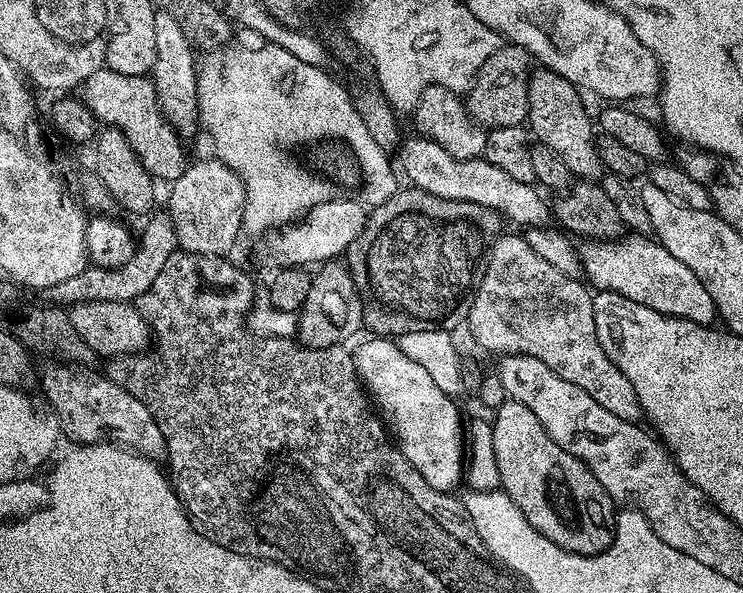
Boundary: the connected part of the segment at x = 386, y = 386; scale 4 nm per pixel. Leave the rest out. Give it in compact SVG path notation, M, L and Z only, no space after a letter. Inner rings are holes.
M371 339L354 348L356 373L414 470L418 470L434 490L452 490L466 471L466 424L460 421L457 401L440 390L430 374L412 361L395 339Z

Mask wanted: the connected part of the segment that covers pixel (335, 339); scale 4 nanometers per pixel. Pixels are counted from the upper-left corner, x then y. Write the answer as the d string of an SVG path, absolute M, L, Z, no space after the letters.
M343 259L329 260L315 269L310 294L306 294L306 302L300 307L298 317L298 340L308 348L344 344L362 328L364 310L358 303L354 278Z

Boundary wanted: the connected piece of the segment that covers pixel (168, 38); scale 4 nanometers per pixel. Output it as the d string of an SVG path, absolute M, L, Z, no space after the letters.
M157 10L154 14L154 54L156 61L150 79L156 87L156 97L162 114L179 136L188 138L192 131L197 131L200 119L199 107L196 105L198 56L191 42L182 34L182 26L178 20L163 10Z

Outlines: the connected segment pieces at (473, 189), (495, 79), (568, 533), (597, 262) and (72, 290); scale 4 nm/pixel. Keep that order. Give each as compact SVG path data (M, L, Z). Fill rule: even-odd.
M412 134L399 145L399 169L409 185L420 188L424 192L434 194L438 198L446 198L454 202L478 202L478 206L490 206L505 221L513 220L523 226L540 226L550 216L550 208L544 205L544 200L535 192L532 184L518 182L518 178L510 178L506 170L498 170L483 158L479 160L459 160L450 154L450 150L442 150L438 142L428 140L425 136Z
M505 43L478 70L472 87L466 93L468 112L485 130L521 127L528 119L528 77L534 61L522 46Z
M507 399L494 416L491 426L500 488L526 514L526 522L562 550L583 556L607 550L612 545L617 509L598 478L574 454L562 450L522 402Z
M625 234L618 240L584 242L578 251L583 275L588 275L587 283L593 289L622 294L630 298L630 302L650 306L650 310L658 310L663 316L677 316L695 324L711 325L717 319L714 298L710 298L710 290L698 282L698 274L694 274L686 262L674 258L674 254L651 235Z
M164 214L156 215L148 218L150 220L145 224L142 234L139 233L135 253L124 267L102 268L96 265L86 267L81 274L49 289L48 294L53 297L50 298L64 306L84 304L86 301L137 301L154 284L159 271L166 266L167 259L172 257L179 247L171 219Z

